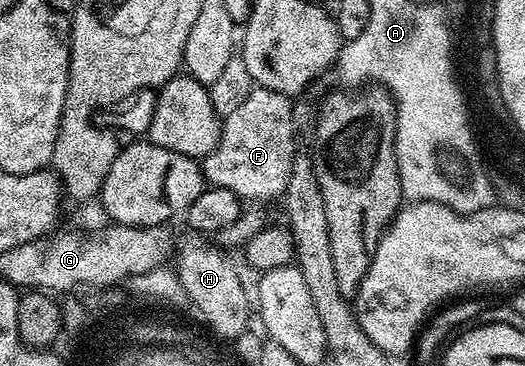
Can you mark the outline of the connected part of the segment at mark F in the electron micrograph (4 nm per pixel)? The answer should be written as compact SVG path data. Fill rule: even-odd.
M253 87L246 102L234 114L223 117L218 146L202 160L205 181L213 188L234 190L245 201L283 197L292 162L298 155L296 123L298 117L289 97Z

